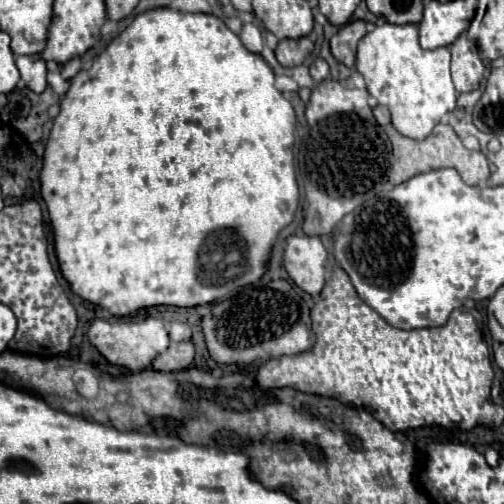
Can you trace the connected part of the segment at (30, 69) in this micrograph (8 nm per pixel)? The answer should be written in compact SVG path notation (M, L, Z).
M39 54L15 56L15 64L17 64L21 80L27 84L27 88L31 88L33 92L41 94L45 90L45 86L47 86L45 60Z

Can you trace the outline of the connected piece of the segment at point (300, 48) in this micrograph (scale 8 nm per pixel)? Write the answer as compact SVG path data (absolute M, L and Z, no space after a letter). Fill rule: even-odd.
M305 36L299 40L281 40L275 48L275 56L281 66L299 66L313 52L313 42Z

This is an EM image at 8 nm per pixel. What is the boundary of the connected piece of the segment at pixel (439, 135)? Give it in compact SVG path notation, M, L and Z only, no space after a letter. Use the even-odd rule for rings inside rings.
M377 106L373 108L373 114L375 114L375 120L379 122L379 126L387 132L391 144L393 144L393 164L391 164L391 174L389 174L389 182L391 184L401 184L417 174L423 174L423 172L429 172L429 170L437 170L437 168L457 168L457 172L463 176L463 180L467 184L479 184L483 180L489 178L489 162L485 158L483 152L477 152L477 150L467 150L459 136L455 134L455 130L451 126L443 126L443 124L437 124L435 130L421 142L417 140L411 140L403 134L399 134L393 124L391 124L391 116L387 112L387 108L383 106Z

